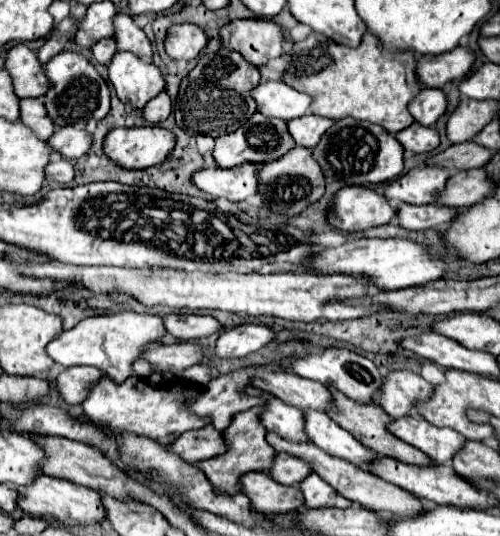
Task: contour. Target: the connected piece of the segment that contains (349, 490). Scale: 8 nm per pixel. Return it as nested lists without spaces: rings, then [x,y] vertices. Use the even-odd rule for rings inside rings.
[[[269,431],[267,433],[267,443],[277,451],[277,453],[289,453],[305,463],[311,465],[313,473],[317,473],[319,477],[323,477],[323,481],[327,481],[339,495],[343,495],[345,499],[351,499],[375,513],[391,513],[391,515],[401,515],[401,517],[409,517],[409,513],[421,513],[423,505],[419,501],[419,497],[407,493],[405,489],[397,489],[397,485],[391,485],[391,483],[385,483],[383,479],[371,475],[369,471],[363,471],[361,467],[349,463],[349,461],[343,461],[339,457],[333,457],[329,455],[327,451],[319,449],[317,445],[313,445],[311,441],[305,441],[305,443],[295,443],[295,441],[287,441],[283,437],[279,437],[277,433]]]

